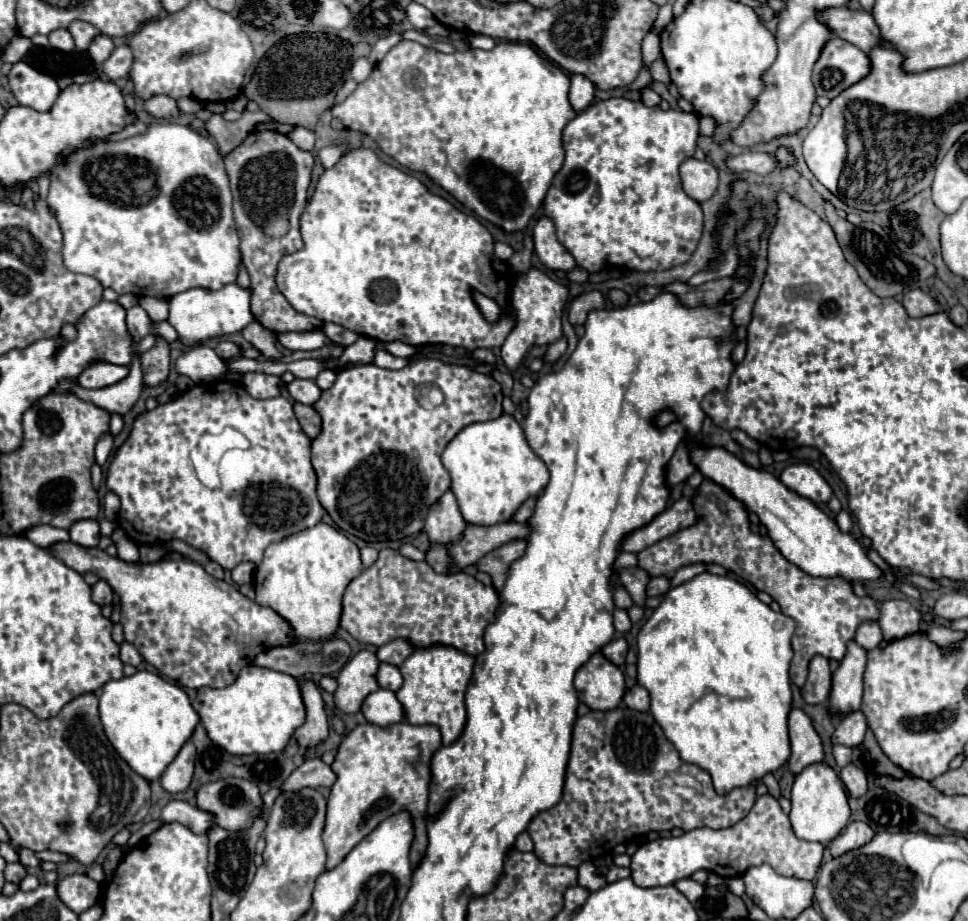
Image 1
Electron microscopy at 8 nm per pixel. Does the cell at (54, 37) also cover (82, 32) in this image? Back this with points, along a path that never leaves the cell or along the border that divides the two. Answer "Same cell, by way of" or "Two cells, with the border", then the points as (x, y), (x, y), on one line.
Two cells, with the border (67, 29), (69, 31), (69, 34), (71, 34), (73, 40), (75, 41), (76, 51)

